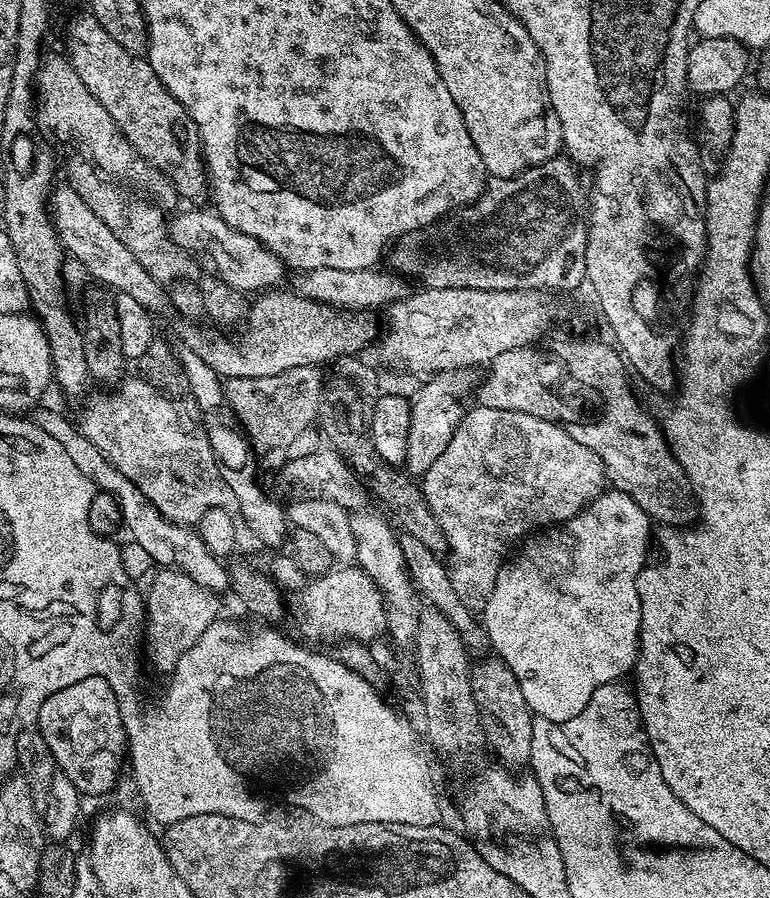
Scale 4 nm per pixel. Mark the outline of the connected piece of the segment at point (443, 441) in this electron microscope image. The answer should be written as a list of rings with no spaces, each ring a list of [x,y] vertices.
[[[459,370],[451,372],[438,372],[431,378],[425,379],[424,385],[416,392],[416,397],[411,397],[410,403],[412,413],[410,414],[410,434],[408,435],[408,445],[406,446],[406,458],[403,467],[408,468],[407,475],[412,478],[423,478],[426,470],[430,470],[430,466],[434,466],[434,462],[438,462],[438,457],[442,455],[442,450],[446,450],[446,446],[450,446],[450,438],[454,438],[454,430],[460,425],[460,419],[464,417],[466,404],[463,404],[464,395],[471,393],[474,388],[474,380],[472,384],[471,371]]]

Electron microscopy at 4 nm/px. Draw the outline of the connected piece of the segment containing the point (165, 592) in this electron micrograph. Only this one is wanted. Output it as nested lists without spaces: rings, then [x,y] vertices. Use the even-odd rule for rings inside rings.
[[[161,567],[152,585],[146,588],[146,633],[148,632],[148,660],[156,672],[170,674],[178,666],[178,658],[206,634],[211,624],[221,619],[220,599],[217,593],[194,582],[181,568]]]

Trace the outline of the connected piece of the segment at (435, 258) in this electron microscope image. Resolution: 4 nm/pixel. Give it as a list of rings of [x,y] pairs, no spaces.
[[[563,155],[554,157],[553,160],[539,164],[534,168],[527,168],[522,174],[511,176],[505,180],[489,179],[484,185],[484,192],[472,204],[465,204],[457,208],[450,216],[442,220],[436,220],[430,226],[414,230],[410,234],[401,236],[399,240],[391,245],[386,260],[389,260],[391,271],[399,273],[404,278],[413,276],[421,280],[424,288],[452,287],[452,276],[585,276],[586,277],[586,242],[588,241],[588,210],[590,207],[590,196],[580,185],[580,176],[577,165]]]

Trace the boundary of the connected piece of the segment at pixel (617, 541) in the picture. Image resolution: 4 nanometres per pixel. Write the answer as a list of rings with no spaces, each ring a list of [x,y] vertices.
[[[606,490],[594,502],[590,502],[584,507],[578,515],[570,518],[559,529],[557,536],[548,536],[552,534],[536,534],[523,541],[520,553],[516,557],[513,555],[510,562],[506,562],[500,567],[498,578],[494,582],[494,594],[486,602],[482,610],[482,623],[484,626],[484,635],[487,643],[492,644],[492,648],[497,657],[514,670],[514,678],[518,678],[518,686],[522,686],[522,698],[526,698],[529,708],[532,709],[533,717],[541,720],[549,720],[555,724],[566,722],[582,710],[586,710],[586,702],[598,690],[598,686],[615,684],[625,679],[624,675],[631,673],[636,666],[636,658],[640,650],[640,599],[636,589],[636,580],[640,577],[640,572],[649,563],[648,543],[653,543],[654,532],[652,536],[653,521],[641,510],[638,502],[630,498],[625,492],[615,490]]]

